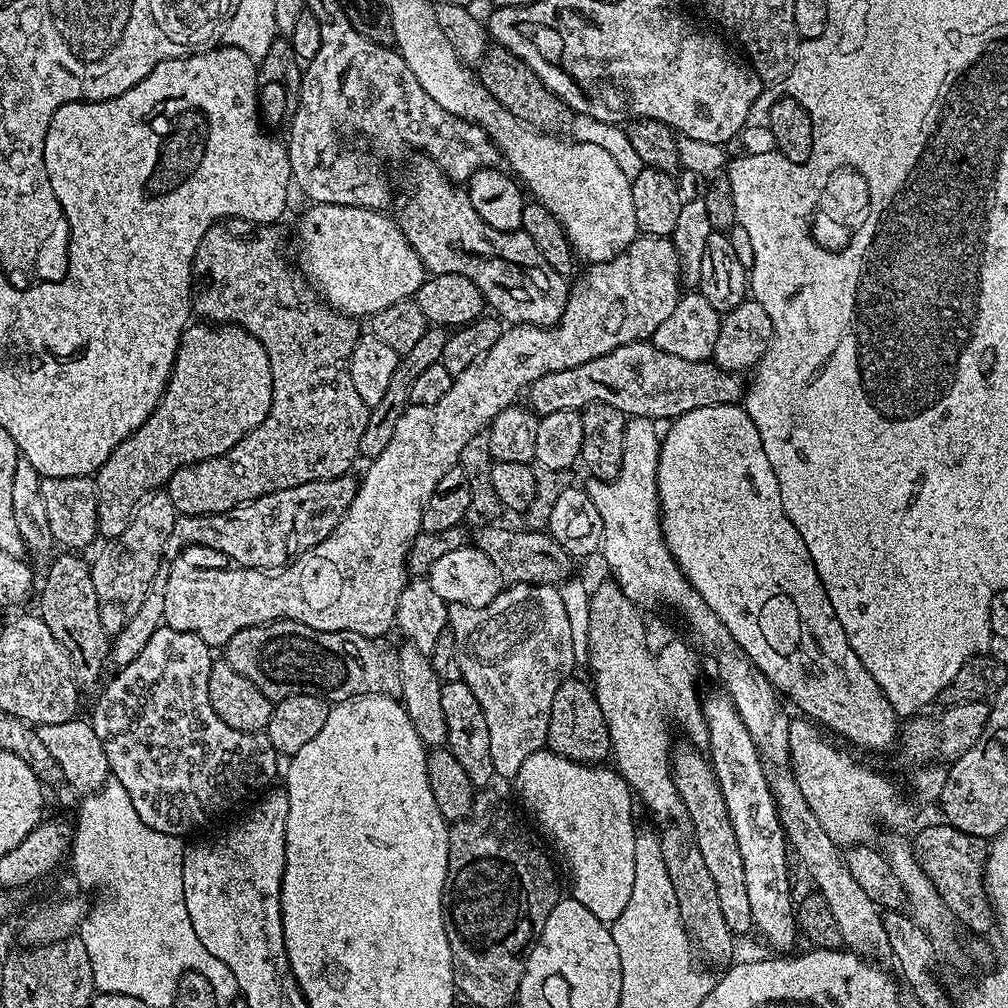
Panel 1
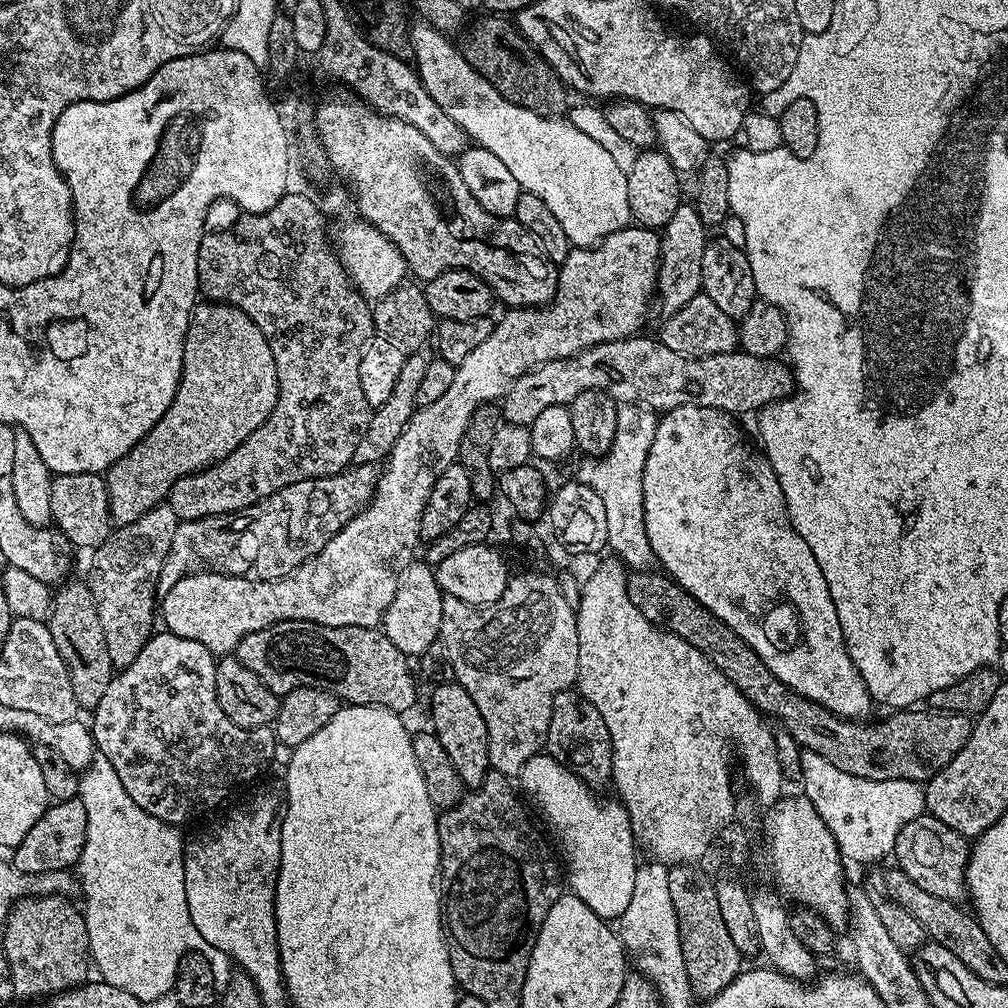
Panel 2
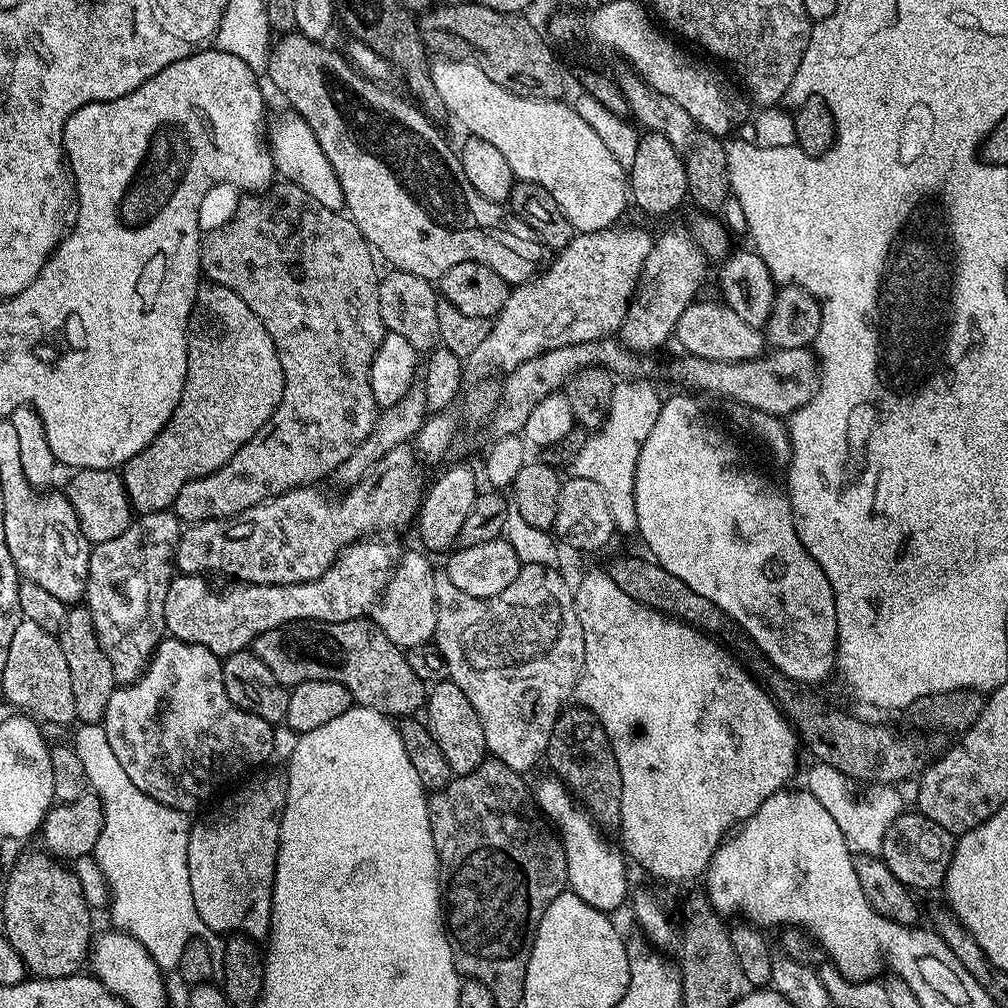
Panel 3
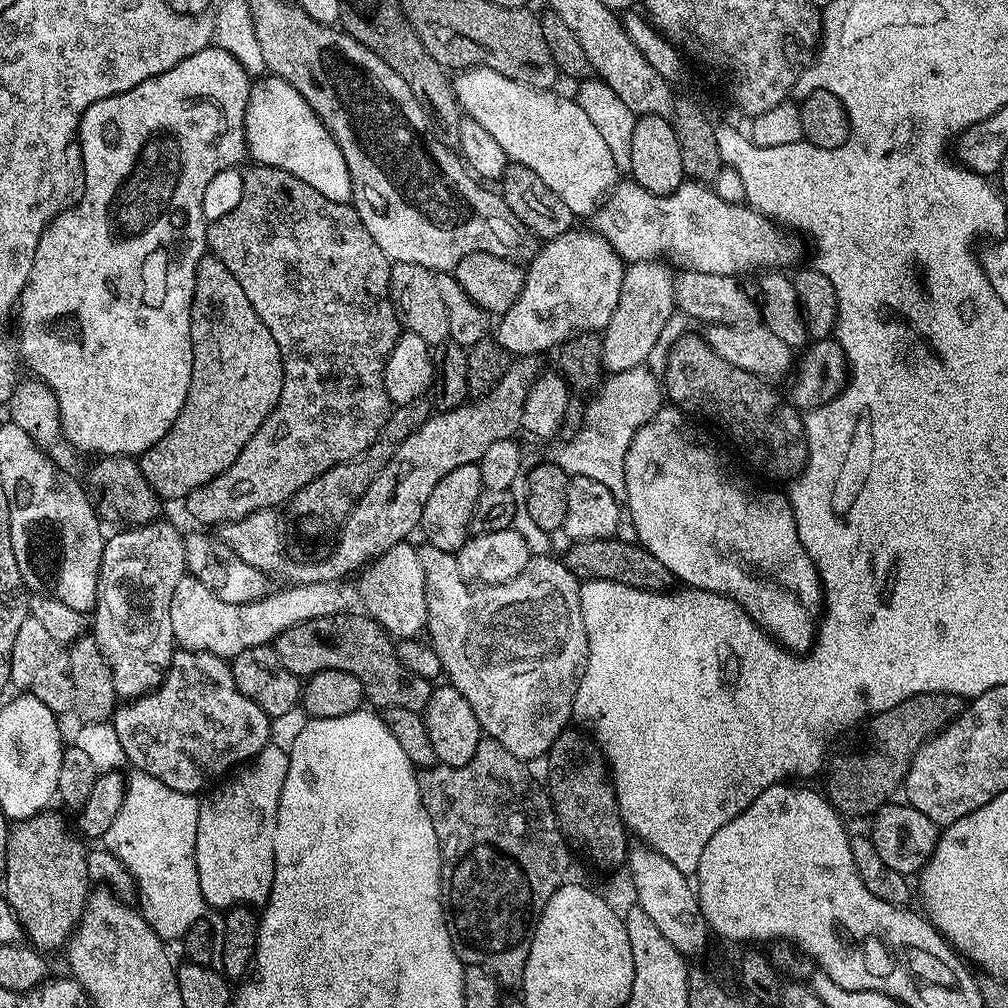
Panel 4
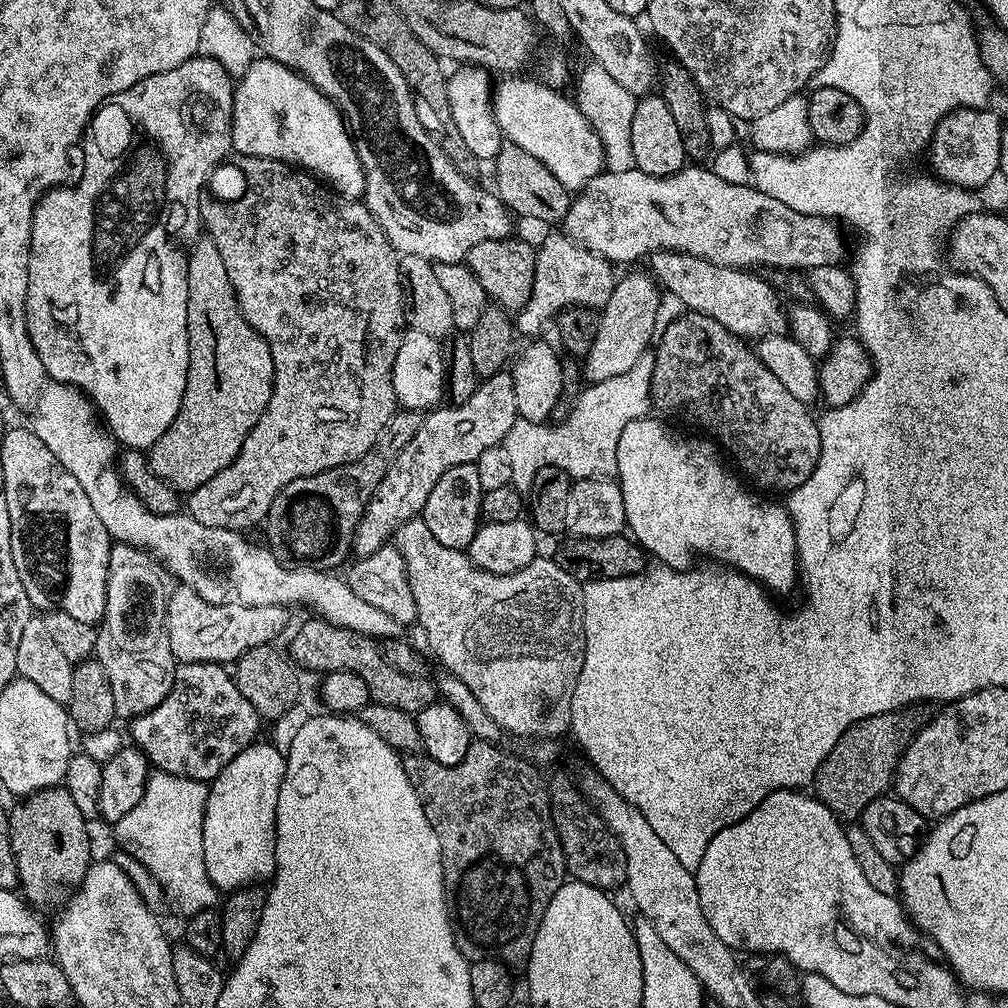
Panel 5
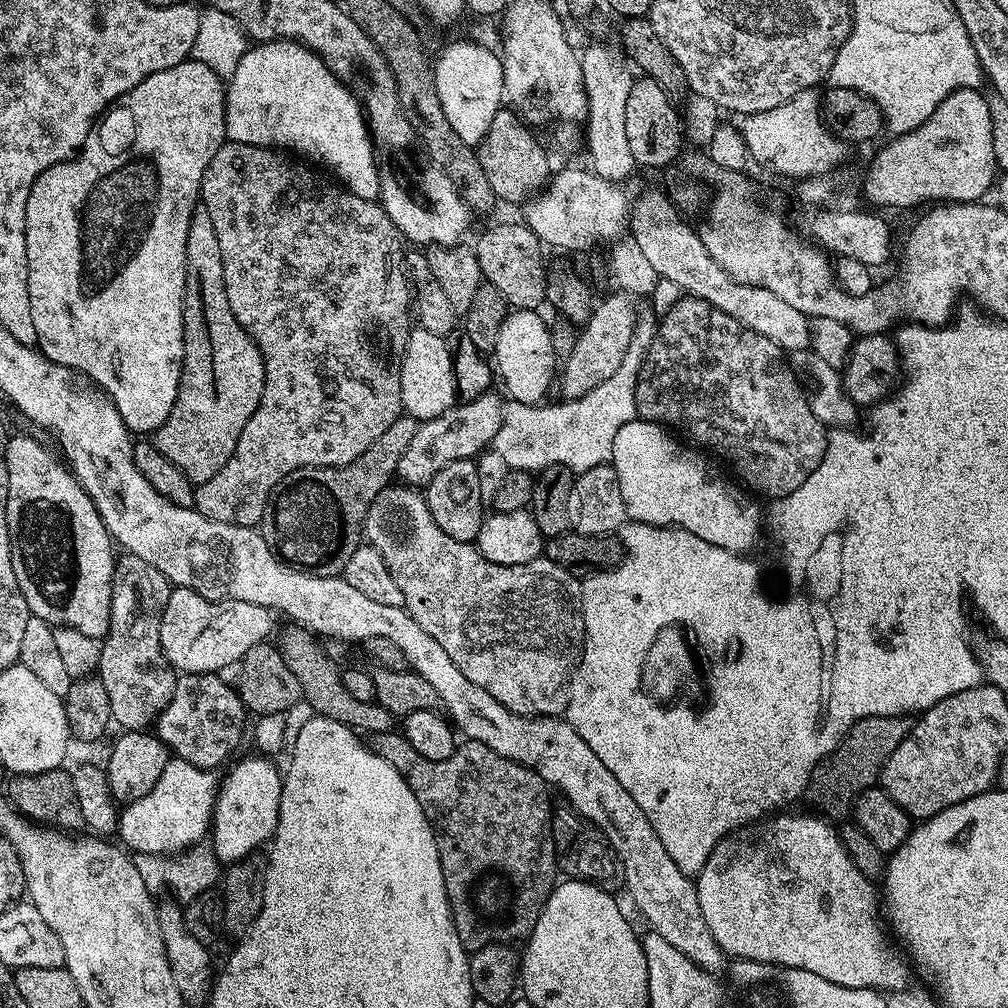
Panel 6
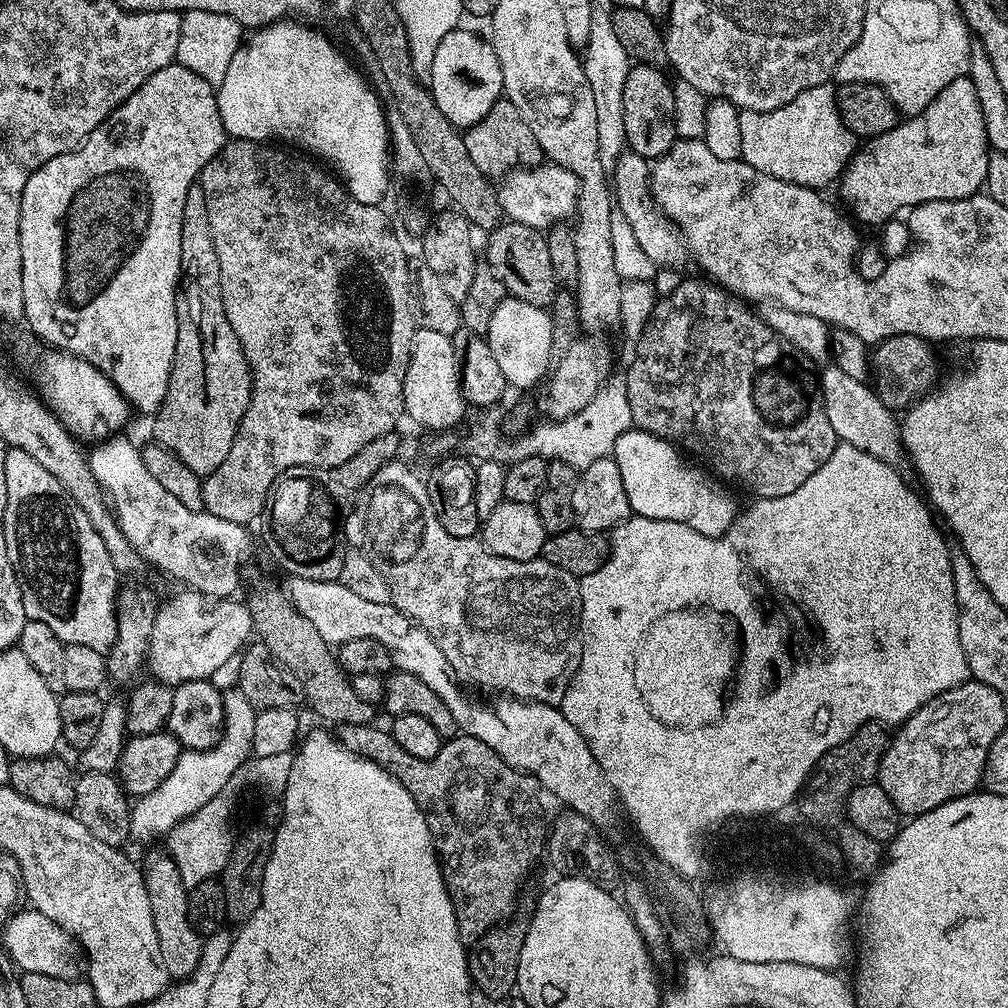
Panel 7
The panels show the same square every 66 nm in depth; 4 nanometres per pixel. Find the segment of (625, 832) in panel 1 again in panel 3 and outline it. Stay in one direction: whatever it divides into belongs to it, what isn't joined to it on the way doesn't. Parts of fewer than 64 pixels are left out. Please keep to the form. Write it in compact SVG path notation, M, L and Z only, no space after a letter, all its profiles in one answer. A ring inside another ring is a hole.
M548 774L545 780L534 784L536 807L554 825L566 854L568 871L568 888L575 896L582 898L599 912L615 913L615 908L624 904L628 896L628 868L624 865L626 856L619 847L616 848L607 840L605 833L594 823L592 817L584 811L567 786L555 775Z

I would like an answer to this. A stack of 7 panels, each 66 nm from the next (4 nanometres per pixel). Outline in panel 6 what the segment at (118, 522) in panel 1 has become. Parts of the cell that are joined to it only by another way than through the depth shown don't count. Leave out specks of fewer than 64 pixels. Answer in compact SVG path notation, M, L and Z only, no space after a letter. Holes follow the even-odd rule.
M203 202L197 203L190 218L190 226L186 234L186 266L188 267L188 291L184 314L192 315L192 328L196 328L194 342L200 346L204 344L204 354L212 352L212 356L220 356L216 348L212 348L212 340L208 340L208 332L204 332L204 316L208 316L208 308L212 308L212 320L220 316L216 308L224 308L224 332L228 332L228 348L240 356L240 380L236 380L236 392L228 392L228 396L204 396L204 380L200 380L200 392L196 392L196 380L192 374L184 374L178 386L178 398L170 410L170 418L166 418L164 425L154 434L156 449L174 462L182 474L191 480L193 485L199 486L222 466L234 454L234 446L238 446L238 438L242 438L242 430L246 422L258 410L258 402L262 398L264 389L264 366L260 359L260 351L256 344L242 330L242 326L234 318L230 310L230 302L226 302L226 286L222 274L222 250L218 246L218 234L214 234L214 221L210 219L210 210L206 210Z

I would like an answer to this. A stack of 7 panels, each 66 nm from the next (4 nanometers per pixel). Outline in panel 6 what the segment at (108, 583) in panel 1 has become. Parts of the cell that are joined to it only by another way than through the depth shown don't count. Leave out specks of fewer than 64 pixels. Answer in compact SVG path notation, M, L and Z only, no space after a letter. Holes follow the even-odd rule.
M124 554L116 561L116 574L112 580L111 620L107 634L102 638L100 656L96 675L109 695L110 710L113 723L123 731L145 731L160 716L162 710L170 704L174 696L174 686L178 676L175 669L168 663L161 648L161 614L172 585L162 570L154 570L150 562L142 562L142 558Z

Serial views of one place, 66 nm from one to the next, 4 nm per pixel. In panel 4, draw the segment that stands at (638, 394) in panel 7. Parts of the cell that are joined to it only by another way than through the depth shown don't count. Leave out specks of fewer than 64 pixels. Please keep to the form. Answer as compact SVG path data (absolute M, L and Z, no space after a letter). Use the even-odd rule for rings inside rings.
M699 335L680 336L668 352L668 365L662 372L662 388L675 407L685 413L701 412L708 420L713 420L742 451L760 472L765 472L772 480L792 482L799 477L808 464L808 440L804 436L804 422L801 413L787 399L776 392L763 388L763 383L750 372L743 372L730 362L726 362Z

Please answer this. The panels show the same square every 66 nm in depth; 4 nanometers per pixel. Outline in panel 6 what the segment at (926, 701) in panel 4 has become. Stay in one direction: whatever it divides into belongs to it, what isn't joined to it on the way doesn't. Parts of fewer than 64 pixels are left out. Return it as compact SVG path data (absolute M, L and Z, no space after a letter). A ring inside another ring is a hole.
M871 716L862 718L841 740L832 753L816 763L812 777L808 779L806 800L813 804L821 817L840 822L856 807L856 799L880 779L880 771L886 766L890 754L906 738L913 721L903 716Z

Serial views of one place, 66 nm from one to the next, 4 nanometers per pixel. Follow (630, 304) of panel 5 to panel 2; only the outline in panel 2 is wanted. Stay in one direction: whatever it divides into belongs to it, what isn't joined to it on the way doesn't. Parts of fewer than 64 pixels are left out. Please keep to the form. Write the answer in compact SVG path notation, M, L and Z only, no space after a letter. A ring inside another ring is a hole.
M682 202L678 210L674 210L674 218L665 224L660 238L660 272L656 276L656 292L658 304L671 314L682 310L690 298L701 295L702 289L702 254L706 243L706 225L698 218L695 203Z

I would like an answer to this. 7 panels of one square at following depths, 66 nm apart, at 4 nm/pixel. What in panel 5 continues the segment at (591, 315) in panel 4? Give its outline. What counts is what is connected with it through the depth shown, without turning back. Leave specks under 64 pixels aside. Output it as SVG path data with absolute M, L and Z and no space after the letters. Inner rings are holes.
M567 234L548 236L536 248L534 262L534 290L524 308L514 316L514 328L524 338L536 338L541 335L544 323L555 317L566 308L583 306L593 310L603 308L614 290L618 276L613 265L605 256L586 250L578 242L574 242Z

